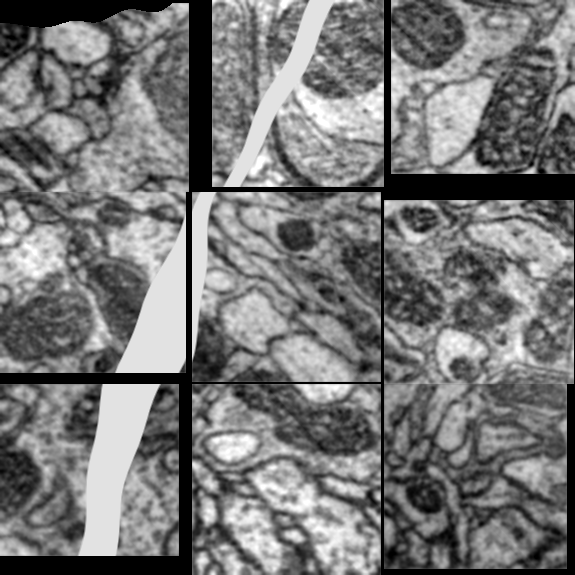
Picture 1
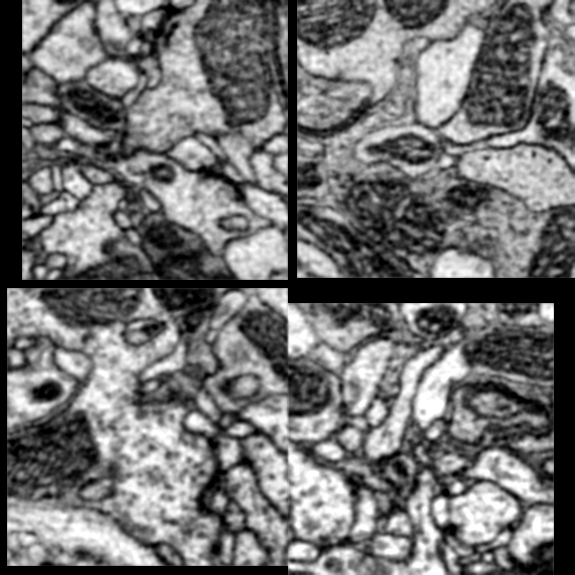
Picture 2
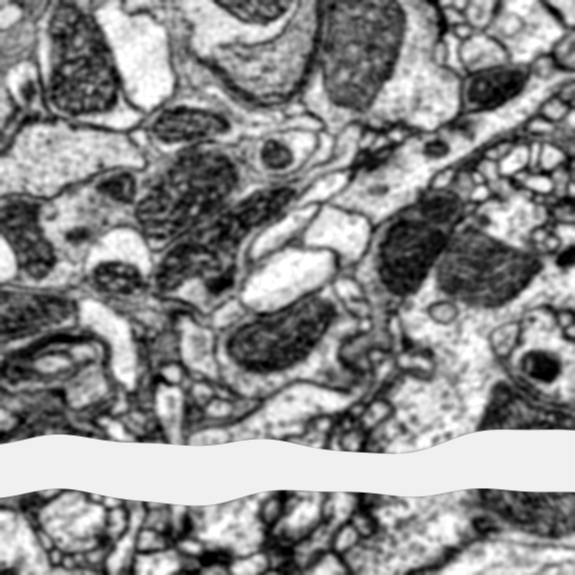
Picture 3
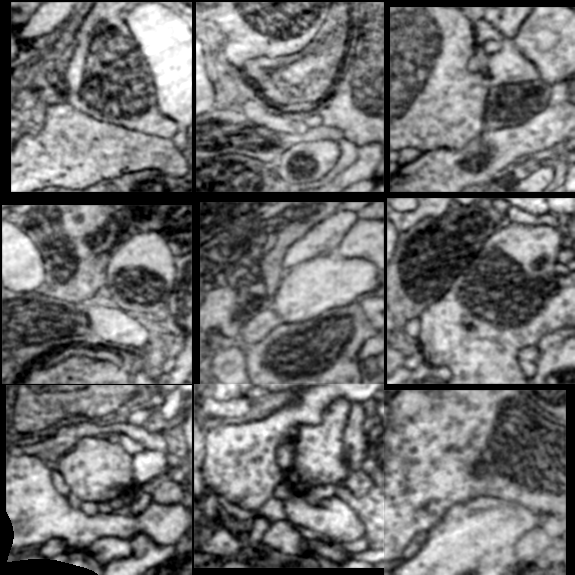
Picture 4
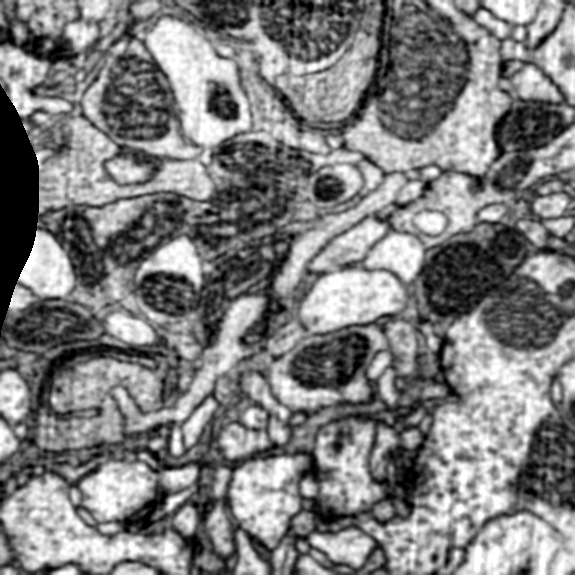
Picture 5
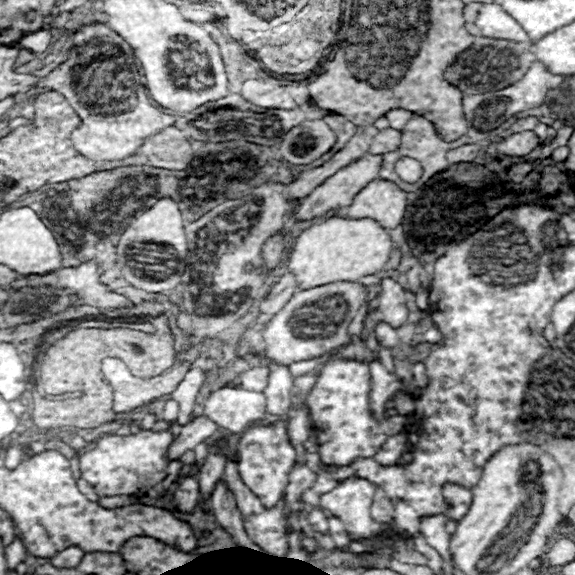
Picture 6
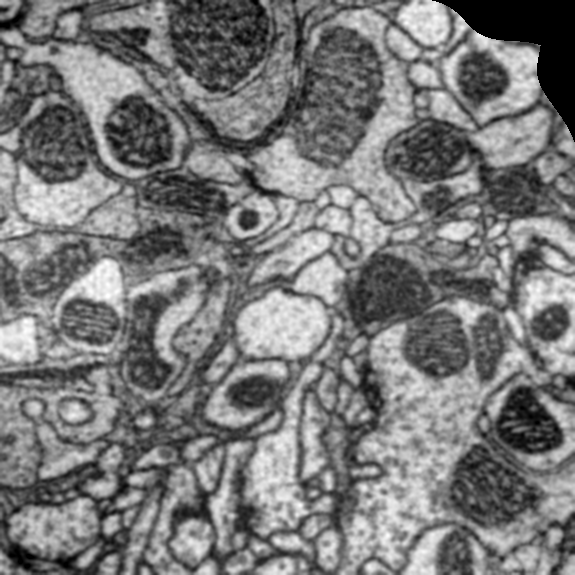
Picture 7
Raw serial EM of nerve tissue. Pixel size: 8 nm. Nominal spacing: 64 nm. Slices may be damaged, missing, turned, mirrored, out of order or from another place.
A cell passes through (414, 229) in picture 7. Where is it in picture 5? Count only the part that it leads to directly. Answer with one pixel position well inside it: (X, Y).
(493, 213)

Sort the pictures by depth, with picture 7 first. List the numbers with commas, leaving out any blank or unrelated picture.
7, 6, 5, 4, 3, 2, 1

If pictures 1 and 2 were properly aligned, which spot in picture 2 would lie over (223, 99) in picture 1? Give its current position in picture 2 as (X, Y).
(245, 55)

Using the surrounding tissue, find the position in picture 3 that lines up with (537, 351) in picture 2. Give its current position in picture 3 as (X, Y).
(15, 311)

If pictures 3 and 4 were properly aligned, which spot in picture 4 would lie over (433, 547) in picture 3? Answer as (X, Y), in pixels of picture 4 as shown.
(438, 512)

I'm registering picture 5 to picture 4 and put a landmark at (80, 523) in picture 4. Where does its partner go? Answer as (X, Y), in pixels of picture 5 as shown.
(100, 544)

